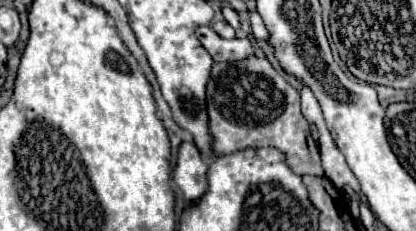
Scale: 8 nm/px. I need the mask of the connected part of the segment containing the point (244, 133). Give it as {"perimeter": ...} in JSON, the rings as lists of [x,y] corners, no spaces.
{"perimeter":[[[263,54],[243,58],[241,62],[213,64],[211,78],[207,82],[207,112],[209,112],[209,130],[215,138],[213,146],[215,146],[215,152],[219,156],[233,154],[233,152],[245,150],[245,148],[277,148],[285,154],[289,168],[297,176],[305,176],[305,174],[323,176],[317,144],[311,138],[309,124],[301,114],[299,92],[287,82],[287,76],[281,70],[281,66],[271,64]]]}

